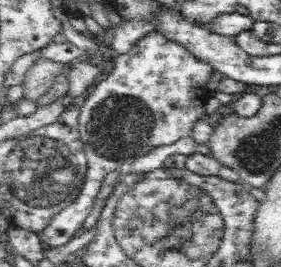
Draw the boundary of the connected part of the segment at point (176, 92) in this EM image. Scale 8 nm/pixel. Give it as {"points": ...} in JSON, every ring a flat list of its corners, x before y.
{"points":[[153,30,137,39,130,51,117,57,112,71,98,78,90,87,90,94,83,101,83,105,78,108,78,129,83,143,83,152,87,159,87,167,84,169,85,174,79,192,72,203,61,209,51,223,40,231,39,239,44,249,60,247,73,238,74,232,83,226,88,215,93,211,94,203,98,199,98,193,100,193,104,178,108,173,118,168,127,169,126,167,130,167,135,159,148,155,156,147,170,145,192,135,194,125,205,114,203,109,204,99,206,99,204,87,212,73,212,69,204,63,194,60,178,45]]}

